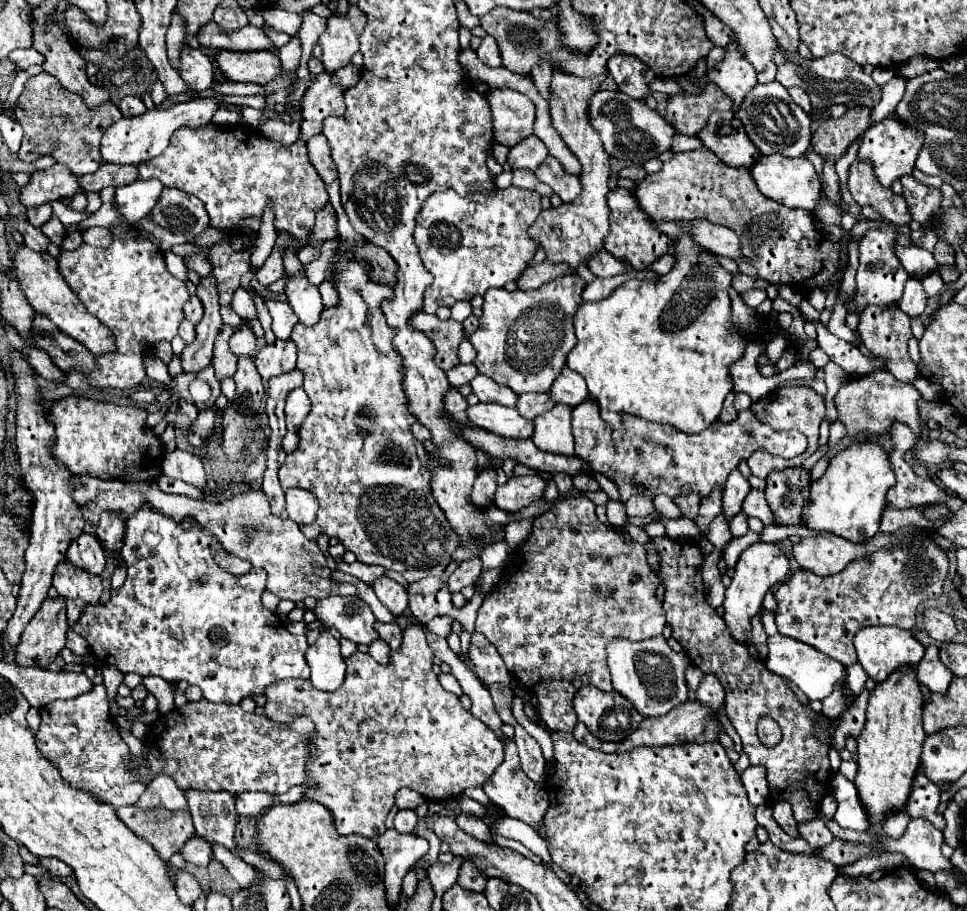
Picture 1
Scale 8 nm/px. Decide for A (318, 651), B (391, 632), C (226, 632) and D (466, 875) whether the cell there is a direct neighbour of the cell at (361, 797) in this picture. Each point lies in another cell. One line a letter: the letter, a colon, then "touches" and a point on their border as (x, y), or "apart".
A: touches (333, 690)
B: touches (401, 643)
C: touches (285, 678)
D: apart

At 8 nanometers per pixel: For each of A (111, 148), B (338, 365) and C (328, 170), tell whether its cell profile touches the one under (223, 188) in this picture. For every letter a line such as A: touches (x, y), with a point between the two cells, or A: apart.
A: touches (170, 137)
B: touches (327, 192)
C: touches (313, 164)

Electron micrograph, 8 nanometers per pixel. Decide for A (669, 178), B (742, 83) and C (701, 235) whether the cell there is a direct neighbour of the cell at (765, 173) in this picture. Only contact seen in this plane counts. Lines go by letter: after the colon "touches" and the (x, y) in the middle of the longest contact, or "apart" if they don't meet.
A: touches (775, 200)
B: apart
C: apart

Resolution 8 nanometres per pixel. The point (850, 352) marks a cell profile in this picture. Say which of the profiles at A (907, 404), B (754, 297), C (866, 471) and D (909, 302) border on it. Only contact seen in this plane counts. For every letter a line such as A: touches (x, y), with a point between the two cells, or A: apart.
A: touches (867, 374)
B: apart
C: apart
D: apart

